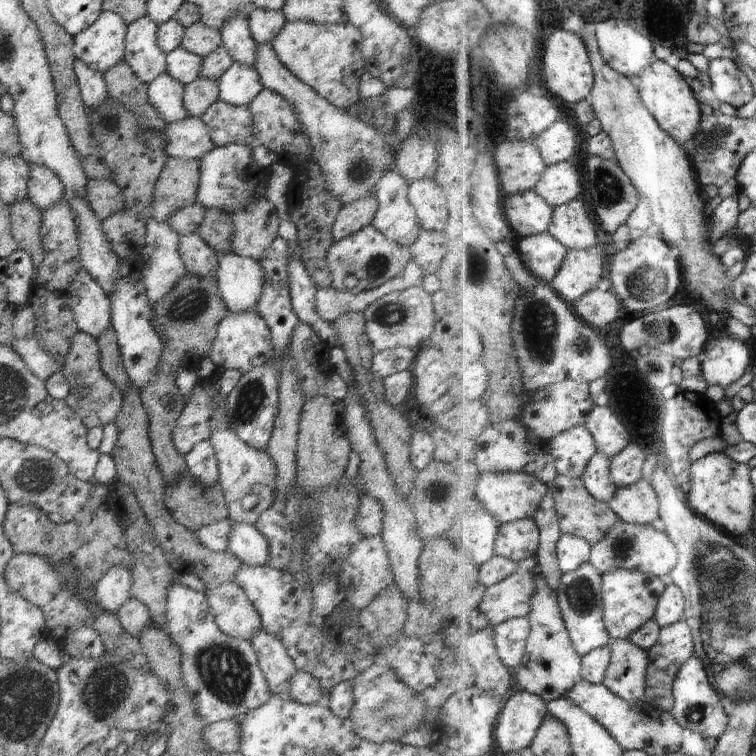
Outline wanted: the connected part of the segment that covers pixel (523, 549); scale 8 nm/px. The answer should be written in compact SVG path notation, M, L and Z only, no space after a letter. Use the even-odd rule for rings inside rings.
M528 517L501 525L500 536L496 541L496 554L521 563L537 555L540 545L540 526L535 519Z

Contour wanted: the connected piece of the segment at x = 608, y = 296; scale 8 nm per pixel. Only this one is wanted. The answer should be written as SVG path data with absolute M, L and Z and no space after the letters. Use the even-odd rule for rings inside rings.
M592 290L584 295L584 300L580 300L580 304L576 304L576 310L592 326L604 328L604 326L610 326L612 322L618 320L620 310L622 310L622 302L614 292Z

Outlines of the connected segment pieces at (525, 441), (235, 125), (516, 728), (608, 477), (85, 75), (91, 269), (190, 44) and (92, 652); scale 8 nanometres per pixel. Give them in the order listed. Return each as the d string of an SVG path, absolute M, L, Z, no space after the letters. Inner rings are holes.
M502 420L498 424L491 423L484 430L482 436L477 439L477 444L478 452L475 466L479 467L481 474L486 474L486 472L512 472L512 470L514 472L530 472L530 474L538 476L542 482L548 484L554 484L556 478L558 478L559 472L556 468L555 456L550 456L550 444L540 440L540 437L536 436L536 434L530 434L530 428L522 426L518 420Z
M216 101L201 116L216 147L228 144L260 145L253 132L253 120L248 105L234 106Z
M520 691L511 698L500 715L496 740L504 752L515 753L531 748L550 710L542 696L530 691Z
M598 452L591 460L583 479L588 490L600 501L611 502L619 492L619 486L612 480L613 459L604 452Z
M75 59L73 62L73 71L77 78L82 102L84 102L88 110L94 110L102 102L106 102L109 96L107 95L107 86L101 72L88 68L80 59Z
M74 196L67 203L70 204L78 224L81 268L110 296L110 292L114 290L114 282L118 280L119 258L110 246L110 240L104 236L102 222L96 218L87 200Z
M196 22L184 31L181 46L188 52L196 54L202 58L214 52L223 44L219 29L210 28L202 22Z
M92 627L78 628L59 642L66 656L86 658L86 660L98 660L106 654L100 635Z

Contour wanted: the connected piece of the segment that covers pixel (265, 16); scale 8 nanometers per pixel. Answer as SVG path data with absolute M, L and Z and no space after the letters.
M254 8L248 14L249 29L257 44L271 44L276 34L284 28L287 20L283 10Z

